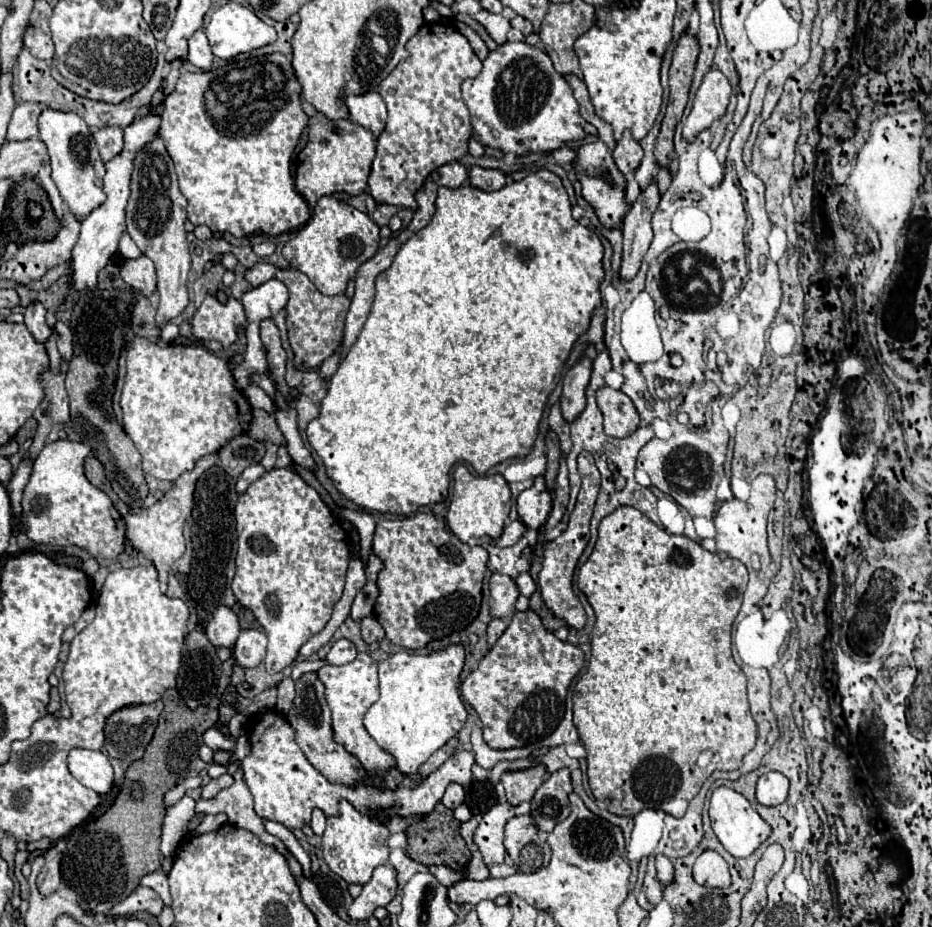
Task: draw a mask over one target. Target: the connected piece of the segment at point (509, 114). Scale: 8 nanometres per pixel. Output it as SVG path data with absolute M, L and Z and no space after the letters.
M506 42L498 46L484 60L482 72L472 80L464 80L462 100L472 114L474 136L484 146L500 148L502 152L510 152L514 156L556 150L566 142L582 140L586 136L586 120L578 112L578 102L572 96L570 84L566 84L564 76L554 70L550 56L540 46L530 46L526 42Z

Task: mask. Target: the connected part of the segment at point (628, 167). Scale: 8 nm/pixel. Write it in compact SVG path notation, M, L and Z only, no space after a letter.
M624 132L622 140L616 144L614 148L614 162L618 166L618 170L622 174L626 172L632 172L640 166L640 160L642 160L644 152L642 152L642 146L634 140L632 132Z

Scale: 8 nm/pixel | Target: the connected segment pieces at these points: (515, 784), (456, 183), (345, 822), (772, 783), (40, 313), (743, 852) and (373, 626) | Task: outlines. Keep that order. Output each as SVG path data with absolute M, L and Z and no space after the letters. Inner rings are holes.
M536 764L526 770L516 770L516 772L504 772L502 774L502 784L506 788L506 800L514 806L520 802L530 802L534 792L540 788L546 776L546 766Z
M450 162L450 164L442 166L442 168L438 168L432 176L434 176L434 182L438 186L460 188L468 180L468 170L460 162Z
M340 800L340 816L328 818L328 826L322 836L324 862L334 874L338 874L348 884L364 886L372 878L374 868L388 862L388 856L390 856L390 850L386 846L388 836L390 832L384 824L378 824L372 818L360 814L350 802Z
M768 772L758 778L756 800L762 806L778 806L788 796L788 778L780 772Z
M30 304L24 312L24 324L40 344L46 344L52 336L52 328L46 324L46 308L42 304Z
M720 786L712 792L708 816L710 816L710 822L712 822L712 830L718 836L720 844L734 858L750 856L770 836L770 826L758 816L758 812L750 806L750 802L742 794L738 794L732 788L726 788L726 786Z
M364 618L360 622L360 628L362 628L362 638L366 644L380 642L384 638L384 628L378 624L376 618Z

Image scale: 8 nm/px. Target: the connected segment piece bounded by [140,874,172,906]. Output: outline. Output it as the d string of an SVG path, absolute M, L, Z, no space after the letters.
M146 874L142 880L140 880L142 886L148 886L148 888L154 888L160 898L164 900L166 906L172 906L172 896L168 892L168 878L166 874Z

